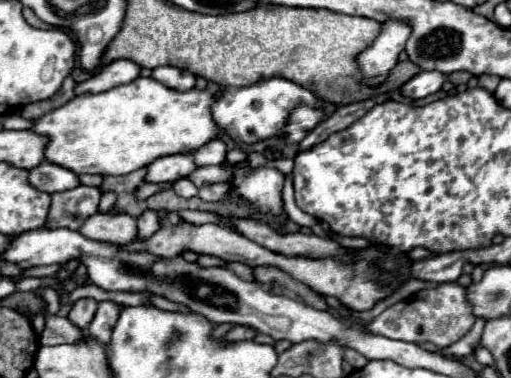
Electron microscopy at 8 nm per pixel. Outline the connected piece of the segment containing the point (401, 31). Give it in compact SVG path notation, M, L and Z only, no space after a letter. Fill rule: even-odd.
M387 19L381 23L375 41L357 55L363 85L379 87L385 83L389 71L397 65L399 53L405 49L409 35L411 23L407 19Z

